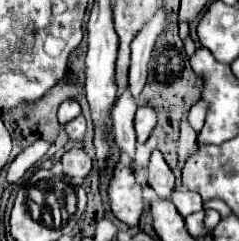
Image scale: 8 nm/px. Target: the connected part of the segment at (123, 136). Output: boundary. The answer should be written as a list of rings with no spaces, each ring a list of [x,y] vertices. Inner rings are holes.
[[[126,89],[124,95],[116,101],[112,109],[112,137],[116,147],[122,151],[122,155],[128,155],[134,159],[134,145],[136,145],[136,133],[132,127],[132,119],[136,113],[136,101],[132,99],[130,91]]]

